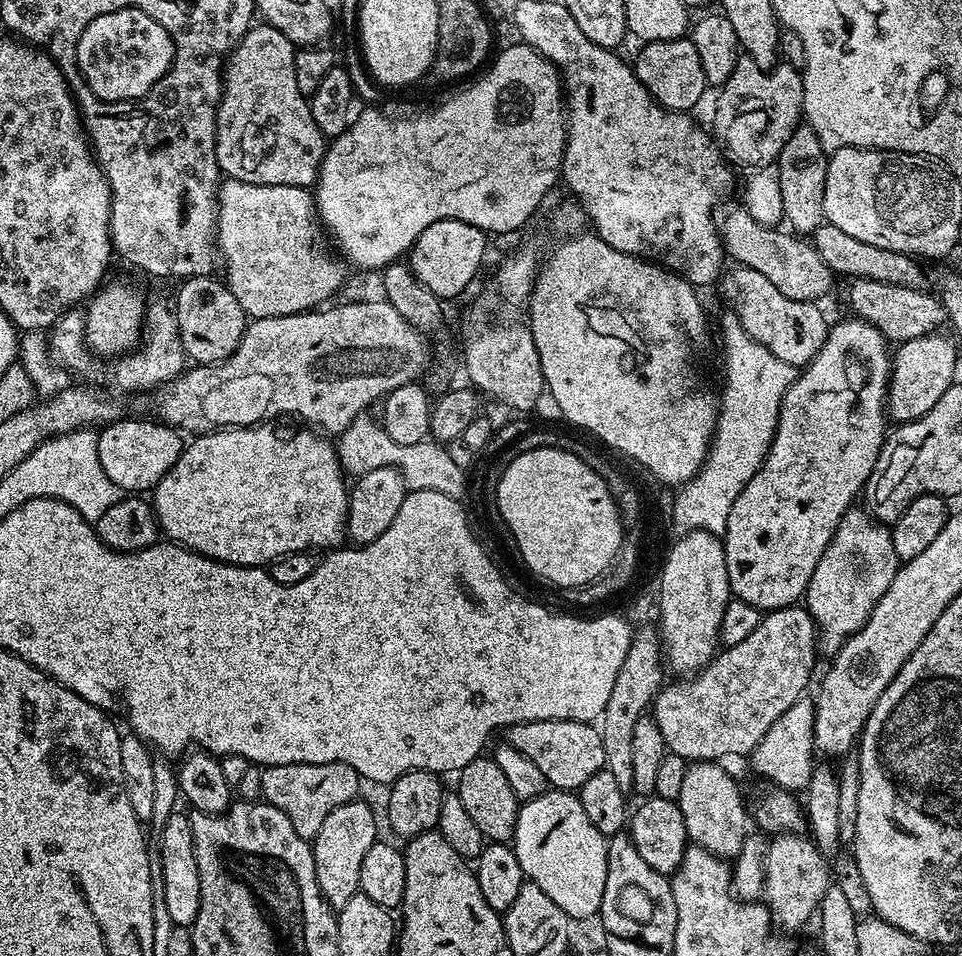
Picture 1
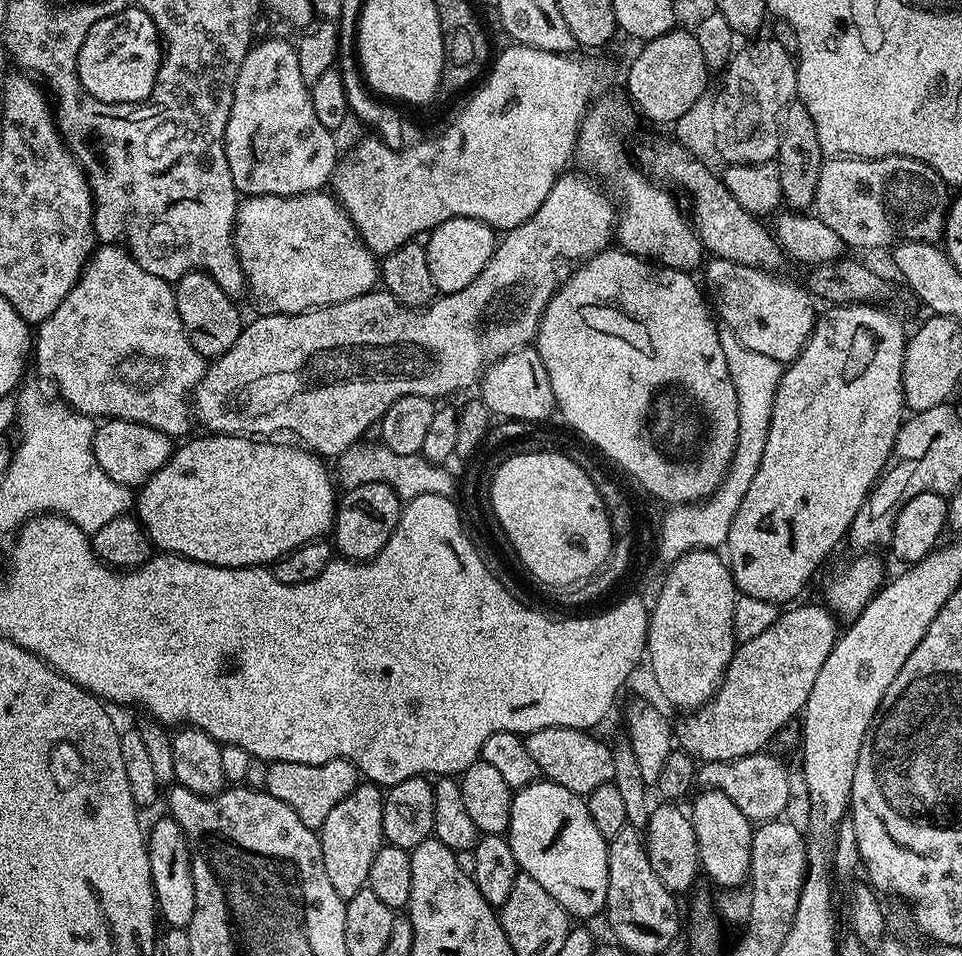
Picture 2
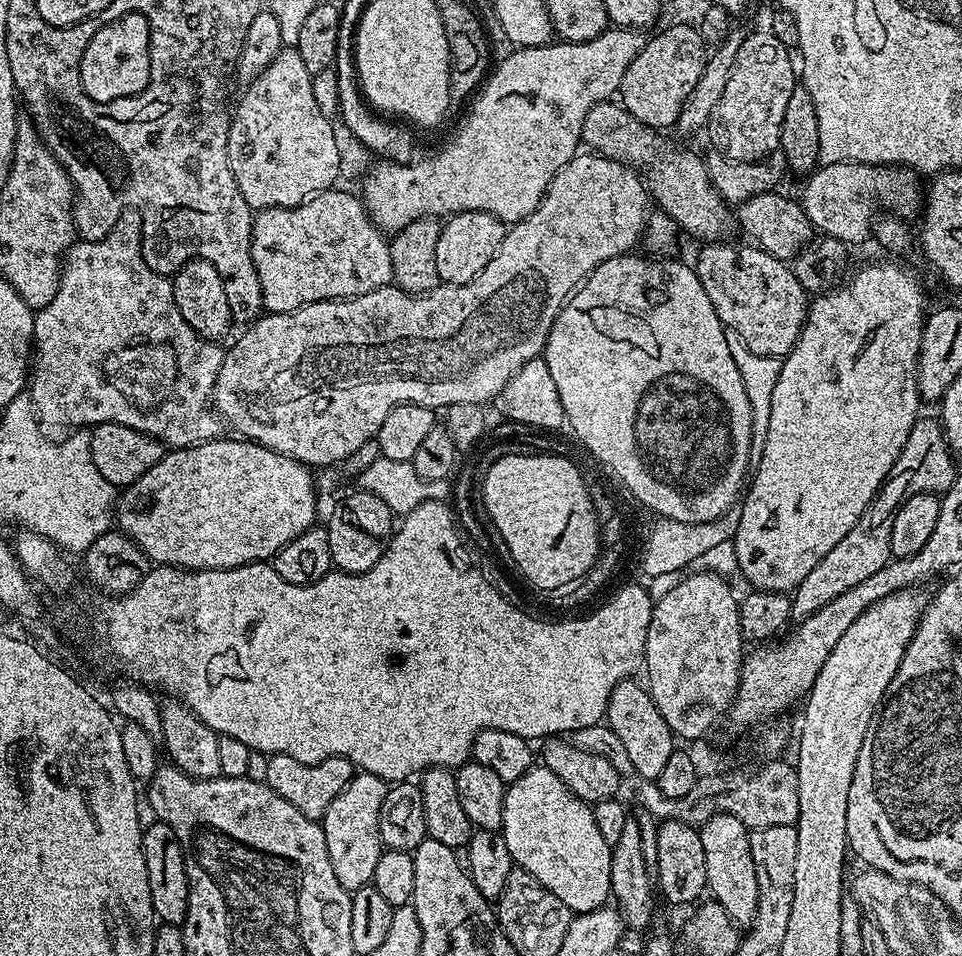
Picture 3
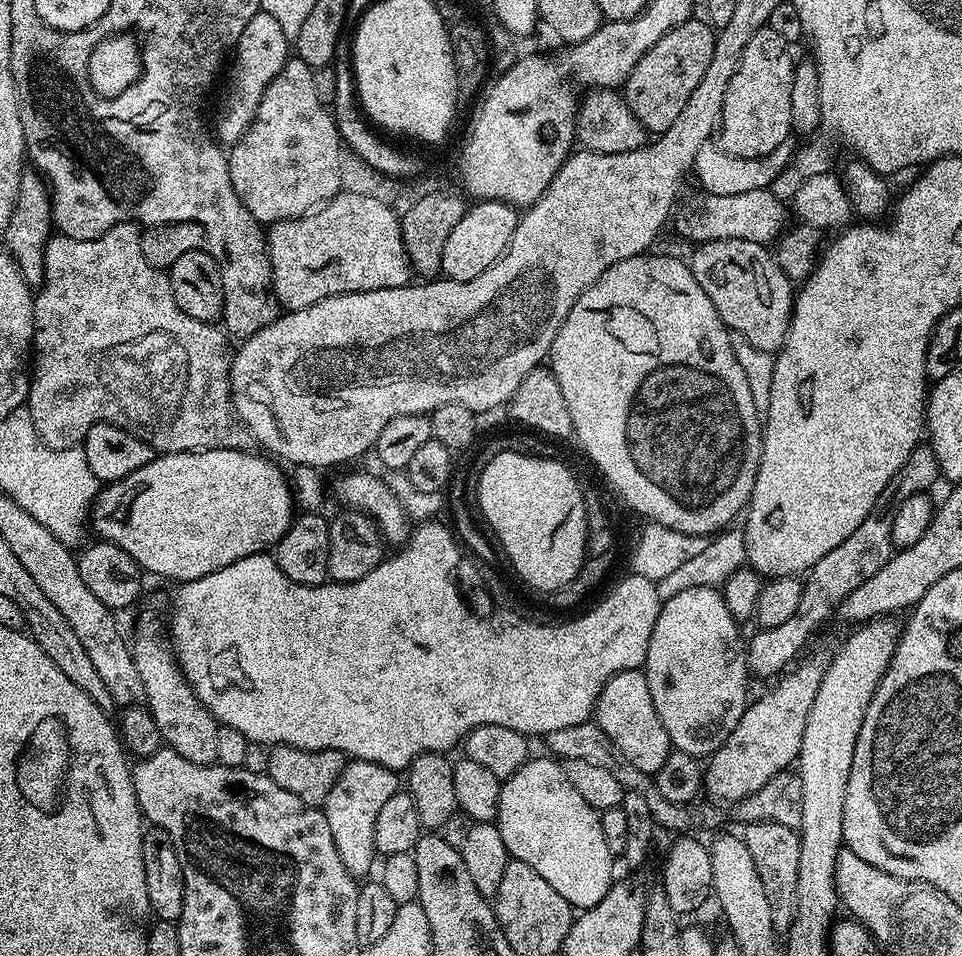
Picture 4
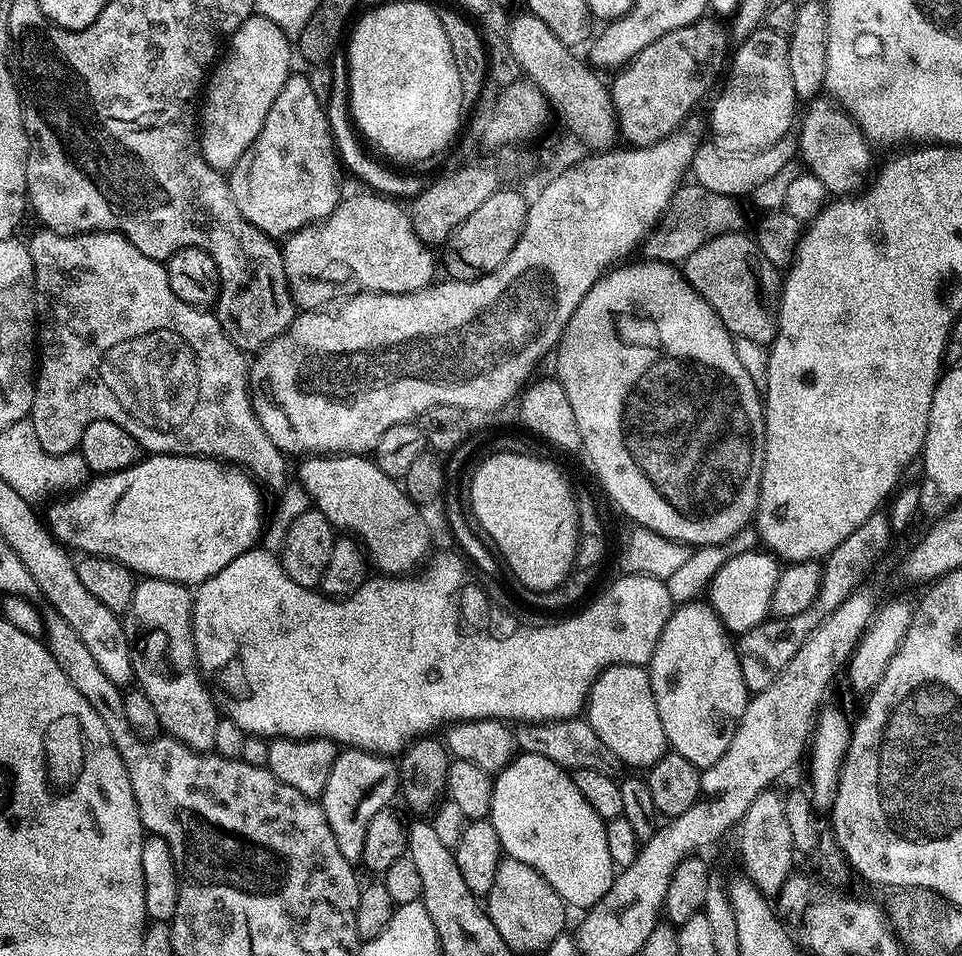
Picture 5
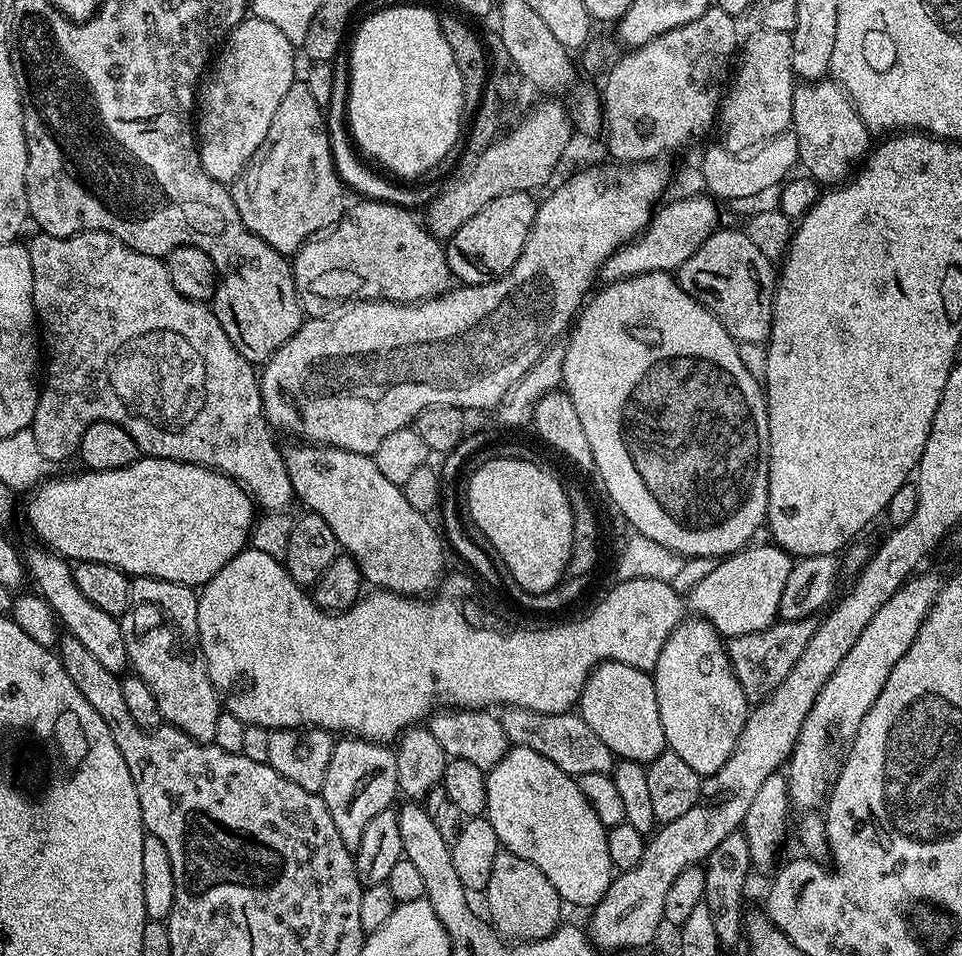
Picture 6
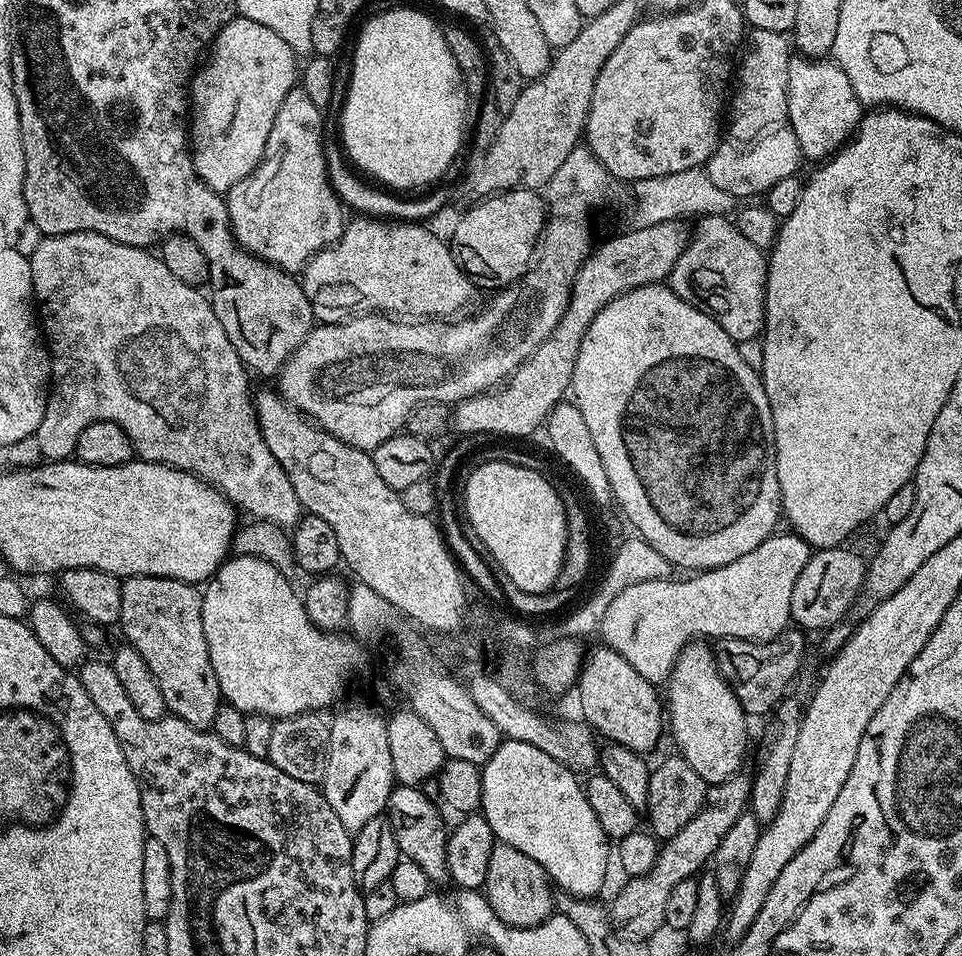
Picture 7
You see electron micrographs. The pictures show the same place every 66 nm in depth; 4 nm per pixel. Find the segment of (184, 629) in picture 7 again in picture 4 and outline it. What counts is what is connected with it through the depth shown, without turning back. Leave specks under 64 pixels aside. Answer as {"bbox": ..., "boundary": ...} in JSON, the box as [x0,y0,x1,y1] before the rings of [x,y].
{"bbox":[130,612,220,764],"boundary":[[[144,612],[136,620],[136,629],[130,634],[130,647],[139,677],[145,687],[146,707],[154,722],[158,722],[161,741],[173,748],[186,762],[215,764],[218,758],[218,730],[220,725],[196,696],[196,691],[184,677],[184,671],[176,663],[169,637],[160,629],[160,616],[156,612]]]}

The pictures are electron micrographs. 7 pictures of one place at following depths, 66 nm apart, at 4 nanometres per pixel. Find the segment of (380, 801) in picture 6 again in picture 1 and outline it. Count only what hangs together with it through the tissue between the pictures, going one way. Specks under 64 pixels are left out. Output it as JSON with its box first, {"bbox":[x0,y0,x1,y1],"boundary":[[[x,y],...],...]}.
{"bbox":[310,798,377,910],"boundary":[[[357,798],[338,806],[338,810],[330,810],[326,822],[322,822],[322,830],[310,842],[312,853],[314,854],[314,874],[318,882],[318,890],[324,895],[324,900],[333,910],[339,910],[354,898],[354,894],[360,891],[360,875],[362,874],[362,858],[366,850],[370,850],[372,844],[377,843],[376,836],[376,816],[372,813],[370,805],[364,801],[364,798]]]}

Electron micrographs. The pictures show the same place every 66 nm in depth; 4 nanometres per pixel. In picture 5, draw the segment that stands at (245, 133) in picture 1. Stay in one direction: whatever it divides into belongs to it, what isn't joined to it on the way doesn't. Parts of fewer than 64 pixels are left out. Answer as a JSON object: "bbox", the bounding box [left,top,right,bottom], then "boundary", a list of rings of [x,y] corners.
{"bbox":[226,75,342,238],"boundary":[[[289,75],[288,81],[280,87],[278,98],[274,98],[270,106],[270,114],[266,114],[266,122],[262,122],[262,130],[254,138],[246,154],[238,158],[238,162],[226,176],[234,206],[242,210],[242,218],[246,218],[246,222],[258,226],[258,230],[273,238],[287,238],[299,228],[326,219],[340,205],[342,199],[342,165],[332,140],[330,122],[310,86],[307,75],[296,75]]]}

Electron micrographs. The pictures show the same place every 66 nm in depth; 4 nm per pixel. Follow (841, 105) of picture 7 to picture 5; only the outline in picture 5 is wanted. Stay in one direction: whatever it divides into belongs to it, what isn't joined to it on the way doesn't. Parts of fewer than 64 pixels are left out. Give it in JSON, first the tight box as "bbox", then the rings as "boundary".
{"bbox":[798,98,874,198],"boundary":[[[817,98],[805,108],[808,109],[805,112],[803,109],[802,119],[798,124],[799,159],[804,159],[804,164],[808,167],[805,169],[816,176],[818,182],[822,182],[825,193],[836,198],[855,197],[869,183],[874,172],[871,152],[873,149],[869,140],[864,137],[864,131],[831,99]]]}

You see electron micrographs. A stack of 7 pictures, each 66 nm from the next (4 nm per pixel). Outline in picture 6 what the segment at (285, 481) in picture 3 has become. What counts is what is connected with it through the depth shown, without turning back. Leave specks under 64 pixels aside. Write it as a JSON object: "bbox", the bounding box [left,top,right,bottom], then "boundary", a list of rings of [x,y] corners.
{"bbox":[28,456,254,586],"boundary":[[[144,456],[118,470],[81,473],[76,477],[57,475],[45,480],[28,500],[28,524],[33,534],[40,536],[41,545],[69,562],[106,562],[132,578],[149,576],[175,584],[203,586],[249,543],[254,501],[241,484],[215,468]]]}

